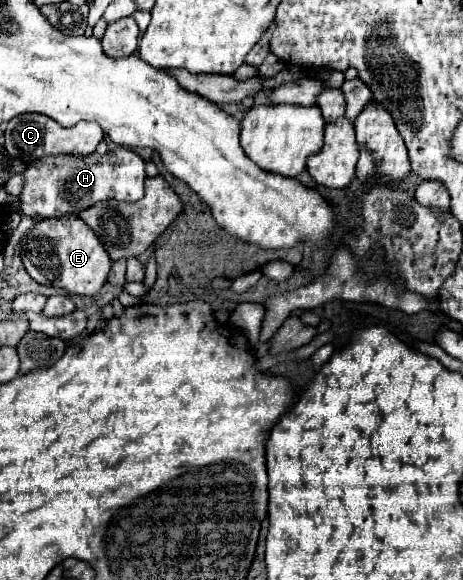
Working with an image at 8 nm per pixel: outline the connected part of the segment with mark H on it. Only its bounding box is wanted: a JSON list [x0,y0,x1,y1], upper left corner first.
[20,146,144,218]

